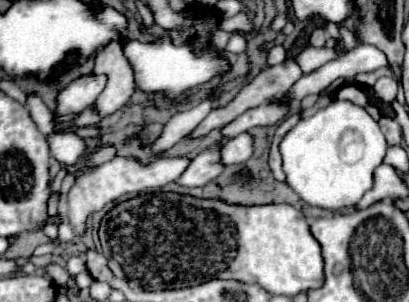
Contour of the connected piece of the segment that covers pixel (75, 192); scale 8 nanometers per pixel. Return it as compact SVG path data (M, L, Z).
M178 156L178 158L158 158L152 164L142 164L134 158L114 158L110 162L100 164L98 168L92 168L84 174L84 178L78 178L68 194L68 212L70 212L70 224L76 234L84 232L86 216L100 210L104 204L114 202L122 194L140 194L144 188L164 186L168 182L178 180L178 176L188 168L190 158Z

